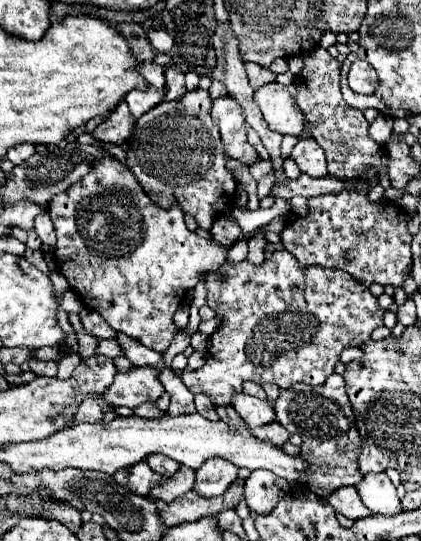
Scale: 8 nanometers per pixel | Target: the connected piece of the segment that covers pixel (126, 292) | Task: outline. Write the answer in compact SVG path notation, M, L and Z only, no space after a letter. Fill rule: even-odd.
M111 153L95 161L91 171L79 183L73 183L69 191L55 195L47 205L47 215L57 233L57 267L69 281L71 289L79 293L83 305L103 315L115 331L121 331L159 353L169 347L171 339L179 331L173 323L173 313L183 303L187 291L197 285L201 273L219 269L227 255L227 251L213 239L203 239L189 231L179 207L161 209L155 205L137 183L133 171Z

